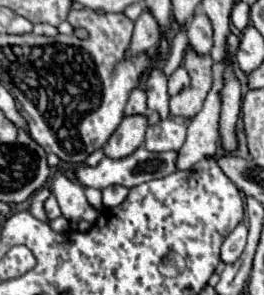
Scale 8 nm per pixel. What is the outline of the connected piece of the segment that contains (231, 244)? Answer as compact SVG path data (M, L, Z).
M240 223L222 243L222 253L220 253L220 259L224 263L234 263L242 251L244 251L244 245L246 245L246 237L248 237L248 227L244 223Z

